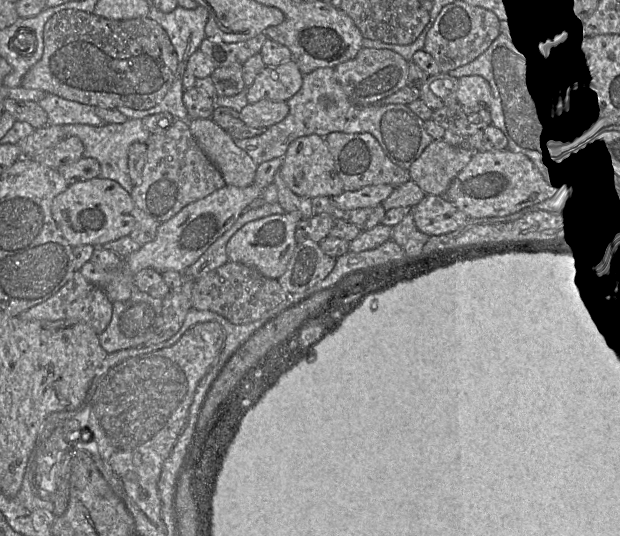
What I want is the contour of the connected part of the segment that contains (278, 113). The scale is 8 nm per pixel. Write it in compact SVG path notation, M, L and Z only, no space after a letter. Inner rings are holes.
M262 99L254 104L247 104L240 112L241 121L251 128L268 128L281 122L288 114L286 102L273 102Z

